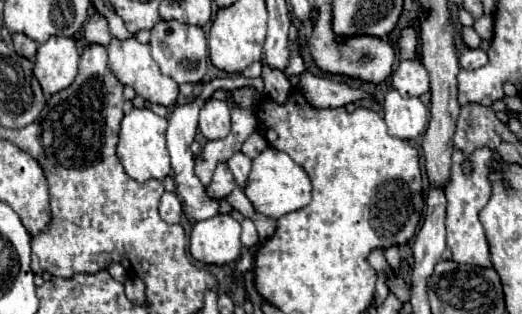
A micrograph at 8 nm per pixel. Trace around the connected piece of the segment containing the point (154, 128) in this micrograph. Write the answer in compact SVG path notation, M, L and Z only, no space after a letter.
M133 109L129 115L125 115L119 131L117 157L131 179L145 183L149 179L163 181L167 175L171 175L171 161L165 145L165 129L167 129L167 119L155 115L149 109Z

